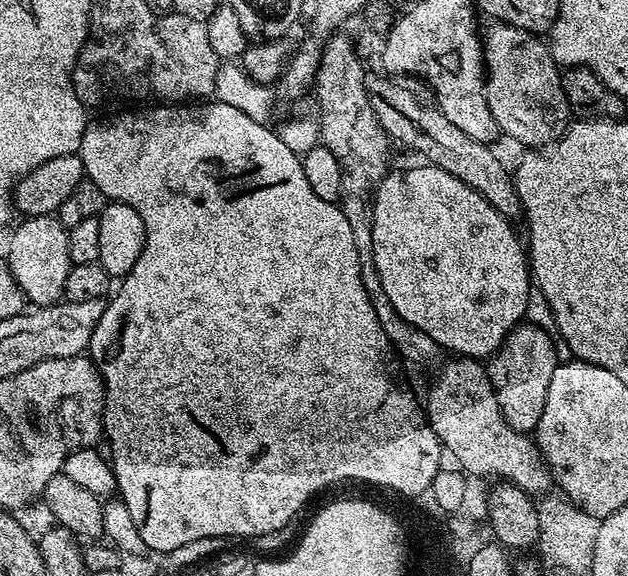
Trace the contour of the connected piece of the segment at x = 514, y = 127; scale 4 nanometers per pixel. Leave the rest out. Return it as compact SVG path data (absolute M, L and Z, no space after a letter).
M493 21L492 27L482 34L484 69L486 71L486 93L488 107L496 121L496 129L501 135L509 134L524 148L548 148L560 141L570 125L570 111L566 92L562 92L561 67L556 65L547 41L525 30L516 30L505 22Z

